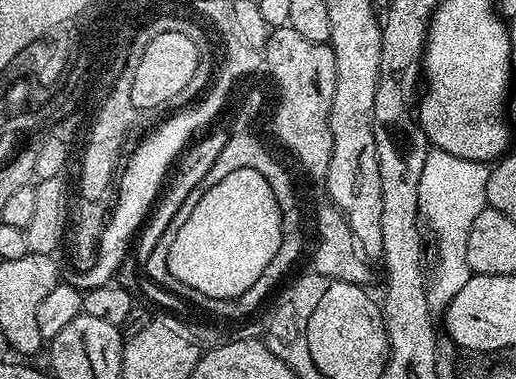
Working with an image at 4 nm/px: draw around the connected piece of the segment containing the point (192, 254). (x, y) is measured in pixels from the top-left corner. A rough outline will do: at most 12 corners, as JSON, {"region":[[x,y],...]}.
{"region":[[255,170],[196,202],[172,270],[210,292],[253,286],[285,224]]}

